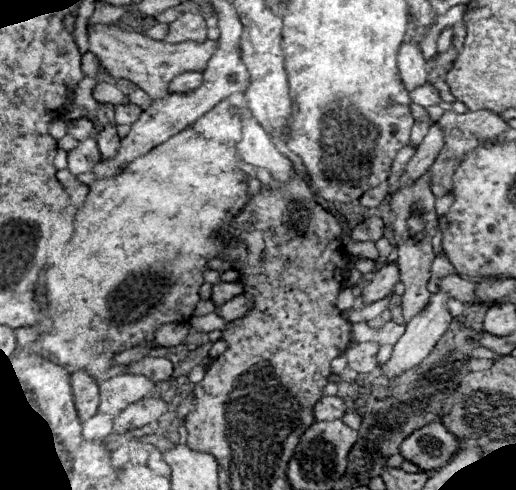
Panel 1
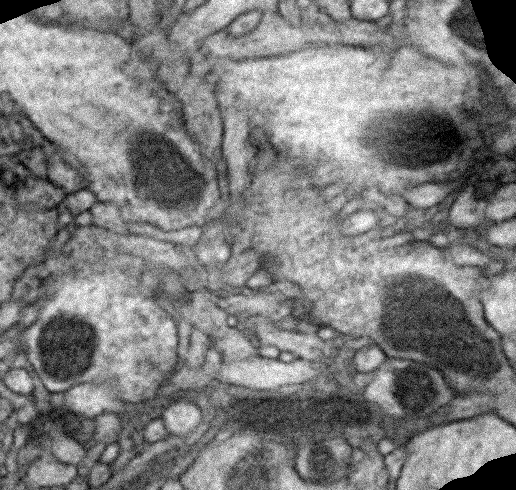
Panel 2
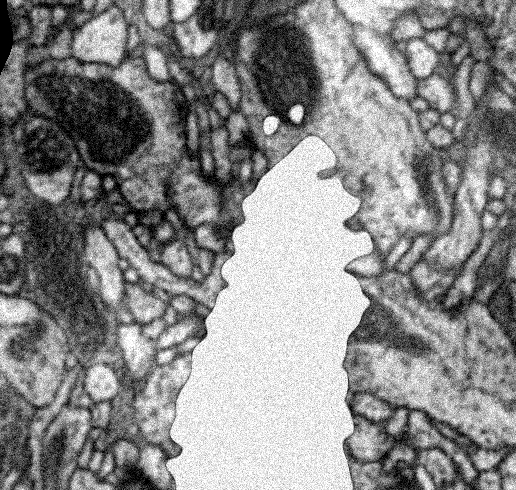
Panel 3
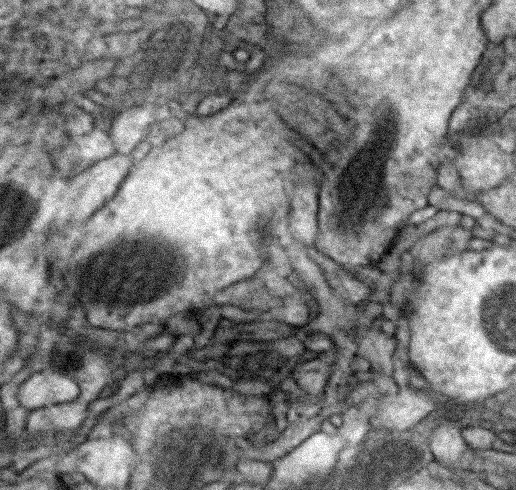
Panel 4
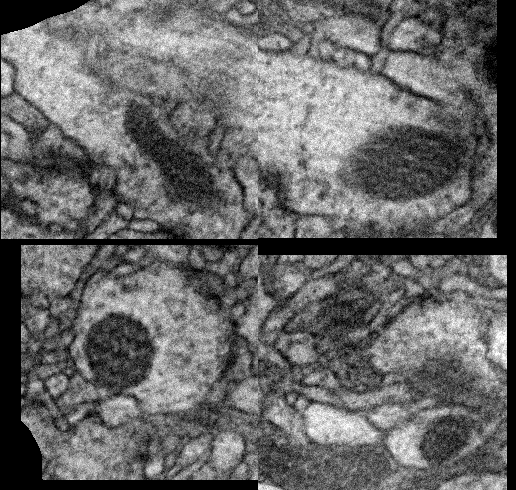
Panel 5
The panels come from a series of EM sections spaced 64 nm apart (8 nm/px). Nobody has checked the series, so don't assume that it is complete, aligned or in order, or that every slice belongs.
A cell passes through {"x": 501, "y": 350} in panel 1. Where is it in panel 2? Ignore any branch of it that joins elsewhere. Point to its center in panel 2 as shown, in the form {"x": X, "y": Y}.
{"x": 186, "y": 442}

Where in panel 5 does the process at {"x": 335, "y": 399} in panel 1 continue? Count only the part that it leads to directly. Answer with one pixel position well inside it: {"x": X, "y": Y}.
{"x": 387, "y": 417}

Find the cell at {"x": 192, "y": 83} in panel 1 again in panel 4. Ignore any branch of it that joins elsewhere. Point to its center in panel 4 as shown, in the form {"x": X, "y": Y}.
{"x": 212, "y": 103}

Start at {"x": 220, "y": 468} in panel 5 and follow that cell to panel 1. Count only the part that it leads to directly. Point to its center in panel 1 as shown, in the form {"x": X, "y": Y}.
{"x": 500, "y": 320}

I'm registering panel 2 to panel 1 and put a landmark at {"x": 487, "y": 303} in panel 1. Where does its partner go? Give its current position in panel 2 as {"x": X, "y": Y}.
{"x": 180, "y": 393}

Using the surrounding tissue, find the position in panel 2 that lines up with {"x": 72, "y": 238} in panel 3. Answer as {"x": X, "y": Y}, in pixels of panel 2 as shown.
{"x": 327, "y": 396}

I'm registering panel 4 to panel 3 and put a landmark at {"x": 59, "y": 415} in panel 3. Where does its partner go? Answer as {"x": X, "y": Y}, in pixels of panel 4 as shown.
{"x": 482, "y": 479}

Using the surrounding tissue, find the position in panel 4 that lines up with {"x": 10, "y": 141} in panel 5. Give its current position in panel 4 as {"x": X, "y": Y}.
{"x": 512, "y": 86}

